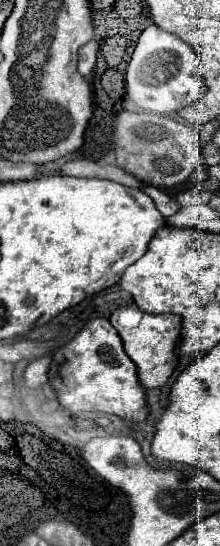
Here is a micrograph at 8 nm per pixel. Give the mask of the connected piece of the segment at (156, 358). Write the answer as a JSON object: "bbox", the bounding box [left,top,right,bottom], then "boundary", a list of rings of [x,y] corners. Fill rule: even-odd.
{"bbox":[110,304,182,389],"boundary":[[[131,304],[116,309],[110,315],[110,323],[118,331],[122,343],[124,343],[124,351],[136,363],[142,387],[146,387],[146,389],[162,387],[170,379],[170,375],[174,373],[174,369],[178,365],[178,343],[180,343],[180,331],[182,331],[182,317],[178,317],[178,315],[148,315],[148,313],[142,312],[142,321],[138,327],[124,329],[124,327],[120,327],[118,318],[121,310],[130,306],[138,308],[137,305]]]}

